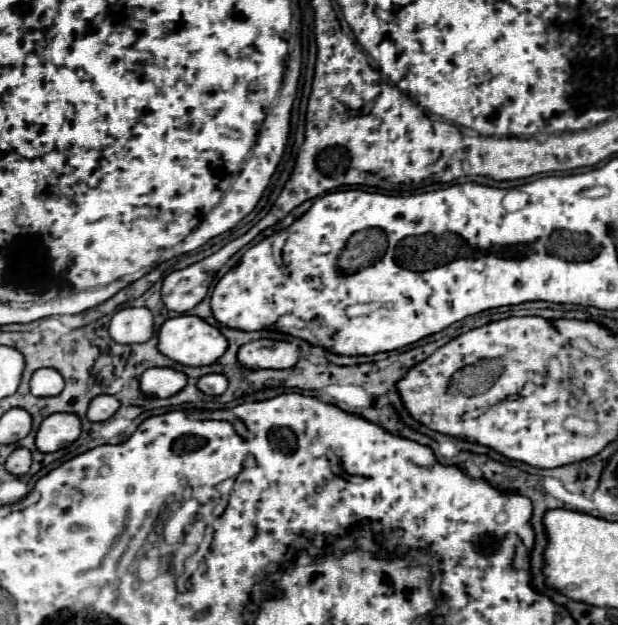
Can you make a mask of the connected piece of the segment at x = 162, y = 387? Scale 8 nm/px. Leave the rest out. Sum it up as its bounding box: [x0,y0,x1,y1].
[139,368,187,398]

